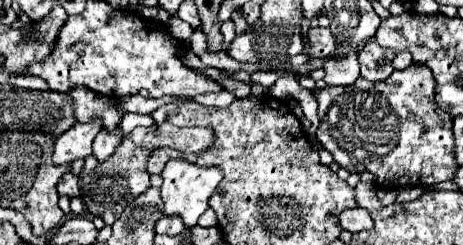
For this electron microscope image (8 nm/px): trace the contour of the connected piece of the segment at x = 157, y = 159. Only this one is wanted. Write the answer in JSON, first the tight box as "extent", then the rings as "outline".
{"extent":[147,148,185,174],"outline":[[[161,148],[161,150],[153,150],[151,156],[147,158],[147,172],[149,174],[161,174],[161,170],[165,168],[165,164],[173,158],[181,158],[185,154],[177,152],[177,150],[169,150],[169,148]]]}

